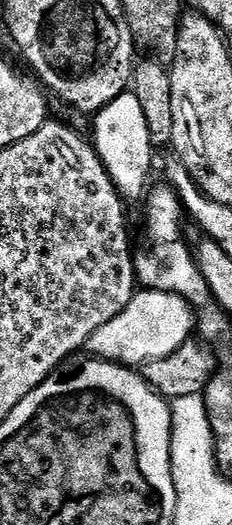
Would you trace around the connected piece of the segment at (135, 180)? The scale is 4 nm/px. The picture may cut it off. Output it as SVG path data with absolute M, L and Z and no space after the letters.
M126 91L118 95L118 99L102 107L100 112L95 114L93 121L96 122L92 125L90 141L100 157L100 162L104 164L108 178L112 180L116 192L125 202L131 203L136 200L139 202L149 188L148 172L152 169L152 152L154 152L142 106L138 104L138 99L132 92Z

